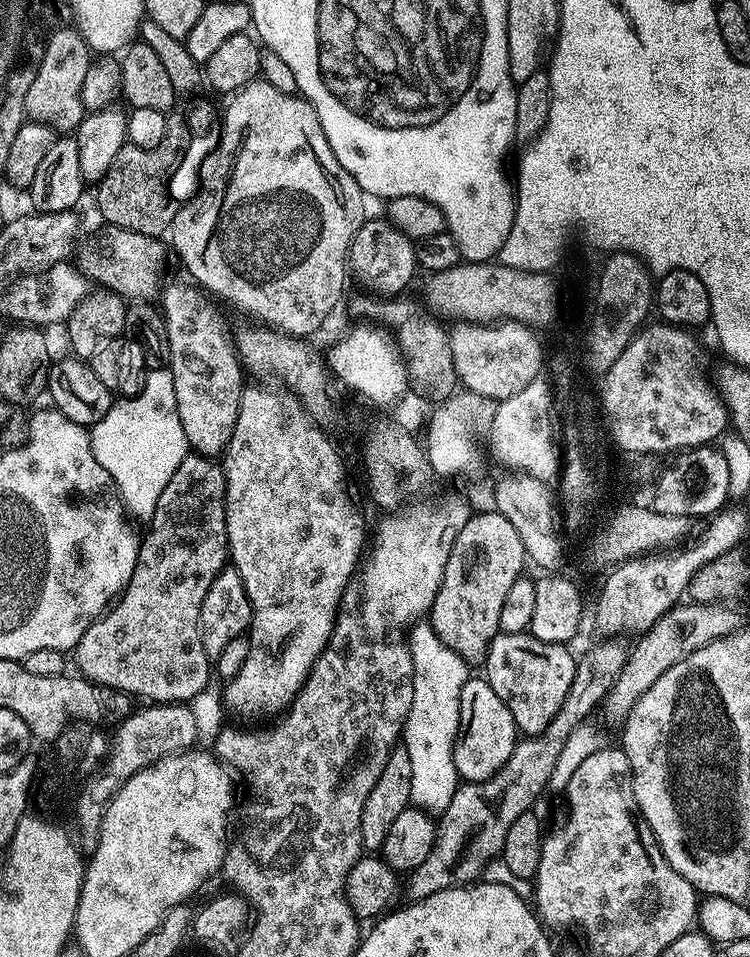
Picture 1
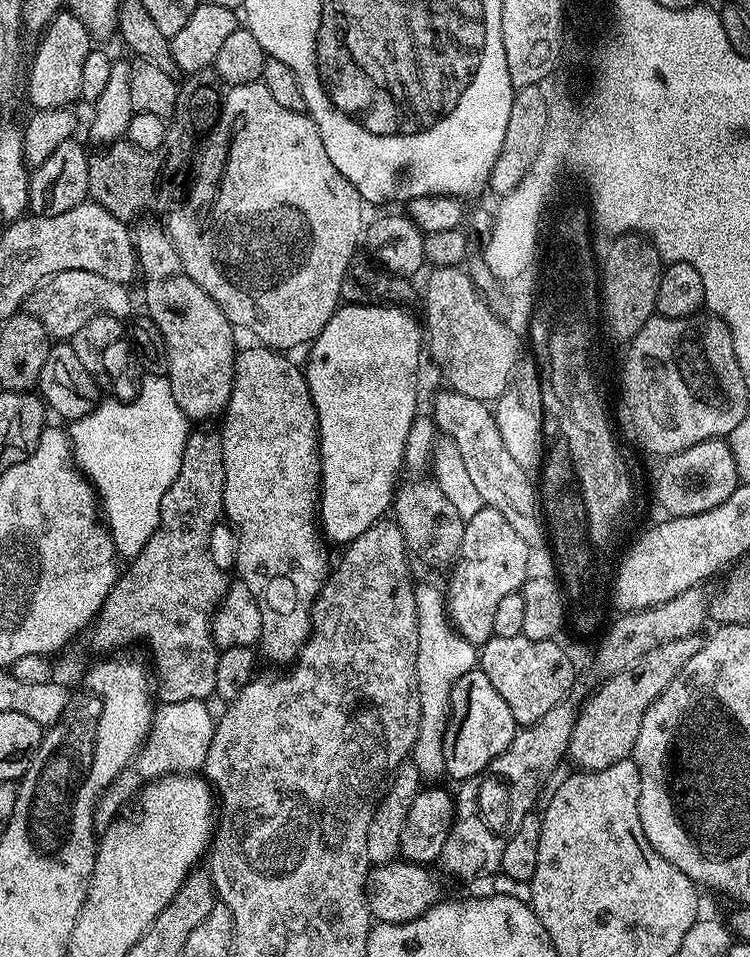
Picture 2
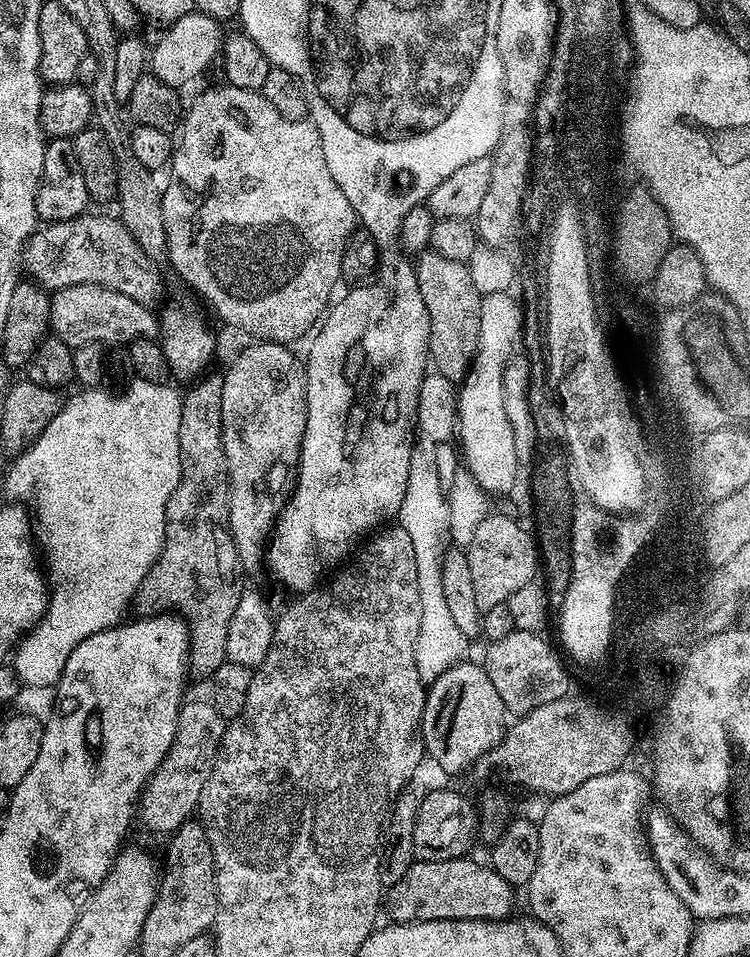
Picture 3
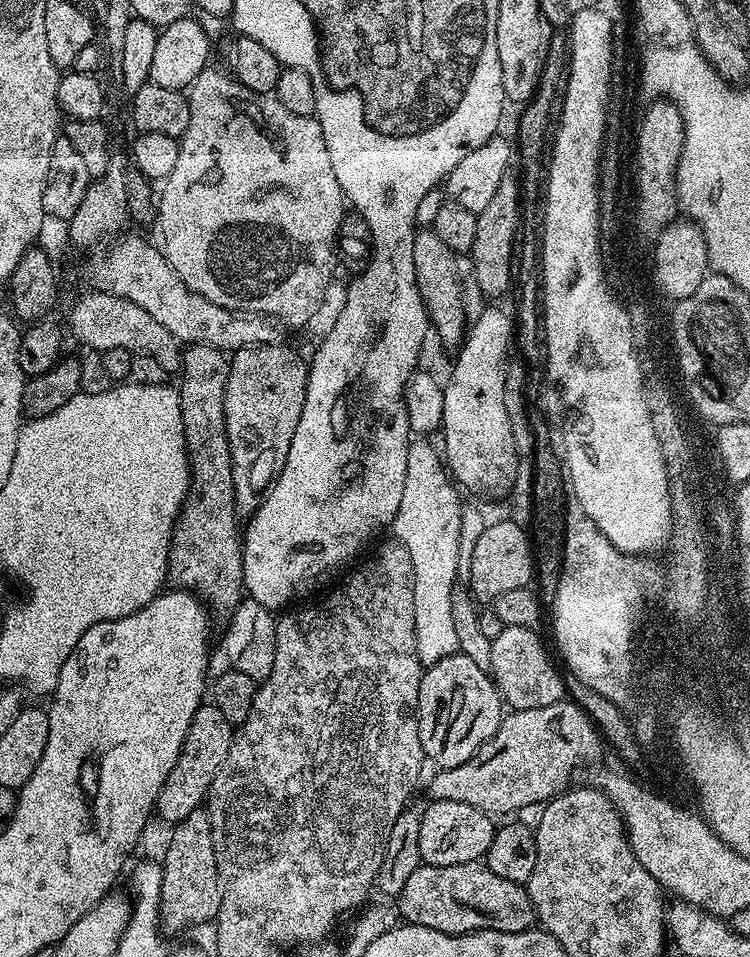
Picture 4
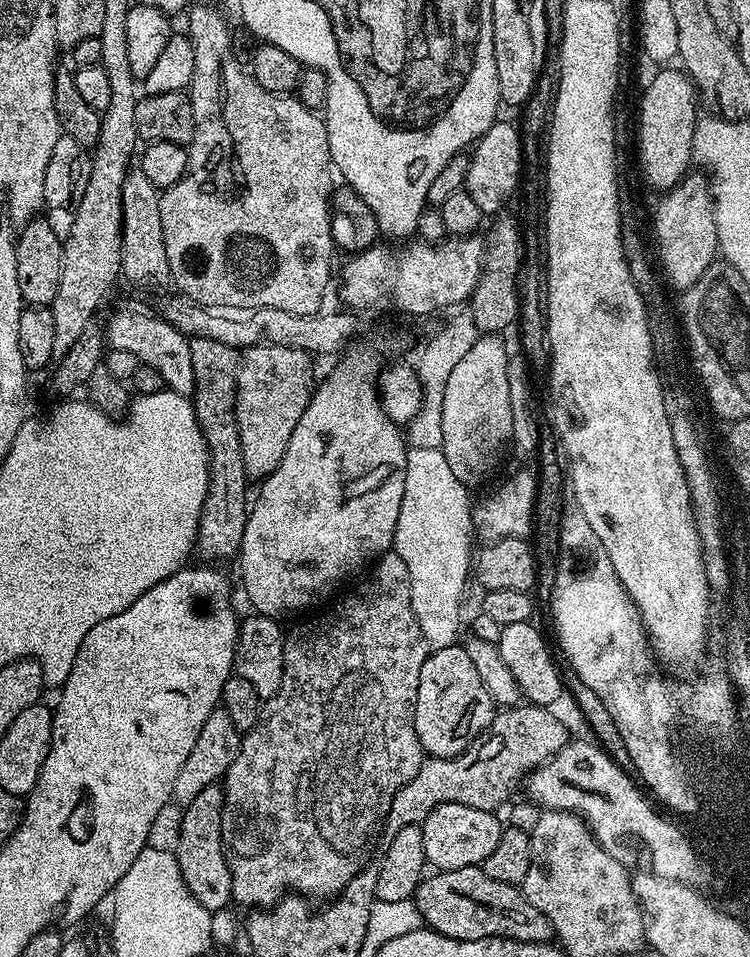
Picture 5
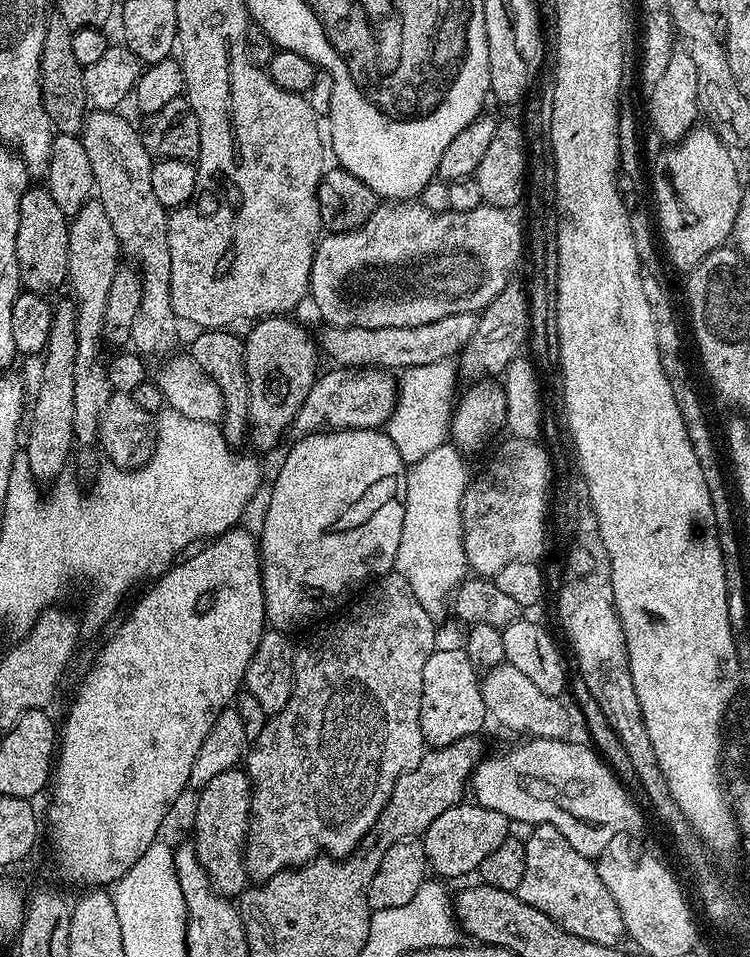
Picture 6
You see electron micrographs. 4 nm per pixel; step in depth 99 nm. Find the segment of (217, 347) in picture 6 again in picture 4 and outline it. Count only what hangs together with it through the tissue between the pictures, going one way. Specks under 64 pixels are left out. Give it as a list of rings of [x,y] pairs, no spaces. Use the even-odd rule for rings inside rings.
[[[194,344],[182,352],[178,391],[188,447],[190,483],[188,497],[184,499],[184,507],[172,532],[168,574],[171,583],[176,583],[173,585],[191,590],[212,604],[225,604],[232,610],[240,603],[244,592],[244,554],[242,532],[239,527],[236,529],[238,509],[224,409],[229,363],[225,352],[214,346]]]

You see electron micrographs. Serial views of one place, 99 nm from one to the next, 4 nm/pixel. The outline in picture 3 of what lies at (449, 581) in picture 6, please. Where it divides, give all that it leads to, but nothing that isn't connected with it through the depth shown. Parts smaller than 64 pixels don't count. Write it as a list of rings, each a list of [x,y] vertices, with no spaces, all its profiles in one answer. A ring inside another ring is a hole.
[[[417,439],[410,454],[410,478],[406,482],[406,494],[398,517],[398,527],[410,534],[414,542],[414,558],[418,566],[418,602],[422,602],[422,626],[418,626],[416,661],[418,674],[426,682],[438,679],[446,670],[465,659],[466,638],[458,630],[450,614],[446,594],[442,591],[442,563],[449,543],[448,523],[450,510],[445,485],[440,485],[440,452],[437,441]]]

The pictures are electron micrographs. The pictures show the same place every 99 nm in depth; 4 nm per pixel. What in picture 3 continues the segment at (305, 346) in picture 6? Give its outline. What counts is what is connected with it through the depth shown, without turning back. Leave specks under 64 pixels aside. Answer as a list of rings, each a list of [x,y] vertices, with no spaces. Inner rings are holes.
[[[252,342],[249,348],[244,348],[232,360],[232,365],[222,372],[224,385],[222,386],[222,426],[224,427],[224,453],[228,459],[228,531],[232,534],[232,541],[236,547],[236,552],[240,555],[241,565],[245,569],[256,568],[266,556],[266,545],[270,540],[270,533],[275,529],[278,517],[286,505],[285,493],[290,488],[290,476],[280,468],[272,468],[268,472],[268,464],[292,464],[295,465],[300,458],[300,443],[306,430],[308,421],[308,378],[306,375],[305,365],[298,357],[292,353],[291,347],[283,344],[273,344],[271,342]]]

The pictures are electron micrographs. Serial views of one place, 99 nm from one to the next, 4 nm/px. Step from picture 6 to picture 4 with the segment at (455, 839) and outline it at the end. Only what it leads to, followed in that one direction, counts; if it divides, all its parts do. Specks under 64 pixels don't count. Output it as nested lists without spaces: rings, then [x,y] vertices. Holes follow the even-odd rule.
[[[432,800],[429,805],[428,809],[420,812],[420,825],[418,826],[418,850],[423,863],[434,866],[475,864],[488,853],[488,847],[497,829],[497,825],[492,824],[493,817],[489,813],[478,810],[474,806],[466,806],[466,802]]]

